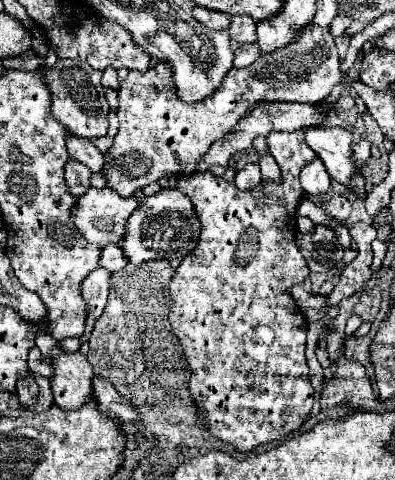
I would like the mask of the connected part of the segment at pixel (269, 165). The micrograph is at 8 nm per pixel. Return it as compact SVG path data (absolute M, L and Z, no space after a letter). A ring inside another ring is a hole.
M269 153L261 157L259 167L261 167L261 177L263 177L263 181L273 181L273 183L279 183L279 181L281 181L281 171L279 171L279 167L275 165L275 159L273 159Z

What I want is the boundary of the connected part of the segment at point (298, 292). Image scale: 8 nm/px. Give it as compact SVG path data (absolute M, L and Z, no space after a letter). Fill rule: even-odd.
M303 285L291 287L291 289L289 289L289 295L295 297L295 303L297 303L301 309L307 309L307 307L319 309L319 307L323 307L323 303L325 303L325 299L327 299L327 297L323 297L323 295L311 295L311 293L307 293L307 291L303 289Z

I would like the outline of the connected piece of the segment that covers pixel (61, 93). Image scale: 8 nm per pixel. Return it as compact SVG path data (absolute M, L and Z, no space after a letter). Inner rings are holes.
M59 61L53 69L43 67L43 71L45 71L45 81L51 89L53 117L59 123L63 123L75 137L97 139L97 137L107 135L109 103L105 99L105 89L101 85L103 73L91 69L91 65L83 65L79 61Z

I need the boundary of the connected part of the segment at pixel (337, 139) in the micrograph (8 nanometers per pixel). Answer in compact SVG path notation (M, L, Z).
M319 127L305 131L307 145L323 161L333 181L345 185L349 191L365 197L365 179L361 169L353 163L353 135L341 127Z

